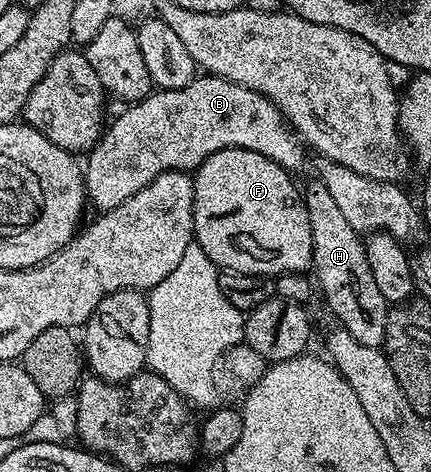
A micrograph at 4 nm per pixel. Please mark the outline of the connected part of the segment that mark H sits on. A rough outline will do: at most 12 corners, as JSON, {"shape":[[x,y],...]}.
{"shape":[[326,184],[304,189],[312,271],[336,323],[381,348],[390,305]]}

